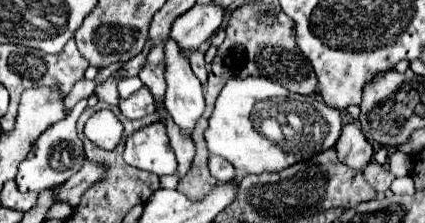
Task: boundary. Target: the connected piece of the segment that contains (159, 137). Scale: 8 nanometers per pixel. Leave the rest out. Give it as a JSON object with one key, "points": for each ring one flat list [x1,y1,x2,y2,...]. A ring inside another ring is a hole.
{"points":[[156,121,134,131,126,139,124,159,128,165,152,171,156,175,176,173,176,157,166,135,166,125]]}

